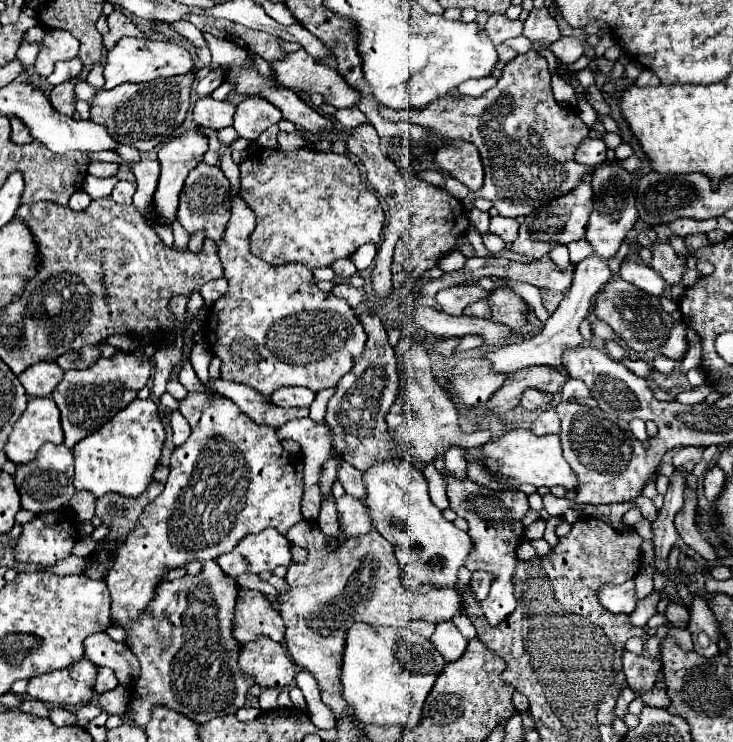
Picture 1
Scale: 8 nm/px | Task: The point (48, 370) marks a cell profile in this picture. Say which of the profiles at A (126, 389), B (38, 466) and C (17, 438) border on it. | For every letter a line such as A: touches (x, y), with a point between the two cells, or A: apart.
A: touches (57, 384)
B: apart
C: touches (40, 396)

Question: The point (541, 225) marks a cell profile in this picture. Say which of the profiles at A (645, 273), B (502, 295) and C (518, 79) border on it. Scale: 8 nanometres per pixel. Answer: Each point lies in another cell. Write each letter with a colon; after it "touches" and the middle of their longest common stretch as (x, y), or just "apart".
A: apart
B: apart
C: touches (571, 190)

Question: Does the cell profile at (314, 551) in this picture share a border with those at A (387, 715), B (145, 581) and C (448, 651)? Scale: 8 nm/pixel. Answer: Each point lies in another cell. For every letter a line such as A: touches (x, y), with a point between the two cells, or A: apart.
A: touches (343, 650)
B: touches (291, 526)
C: touches (443, 621)

